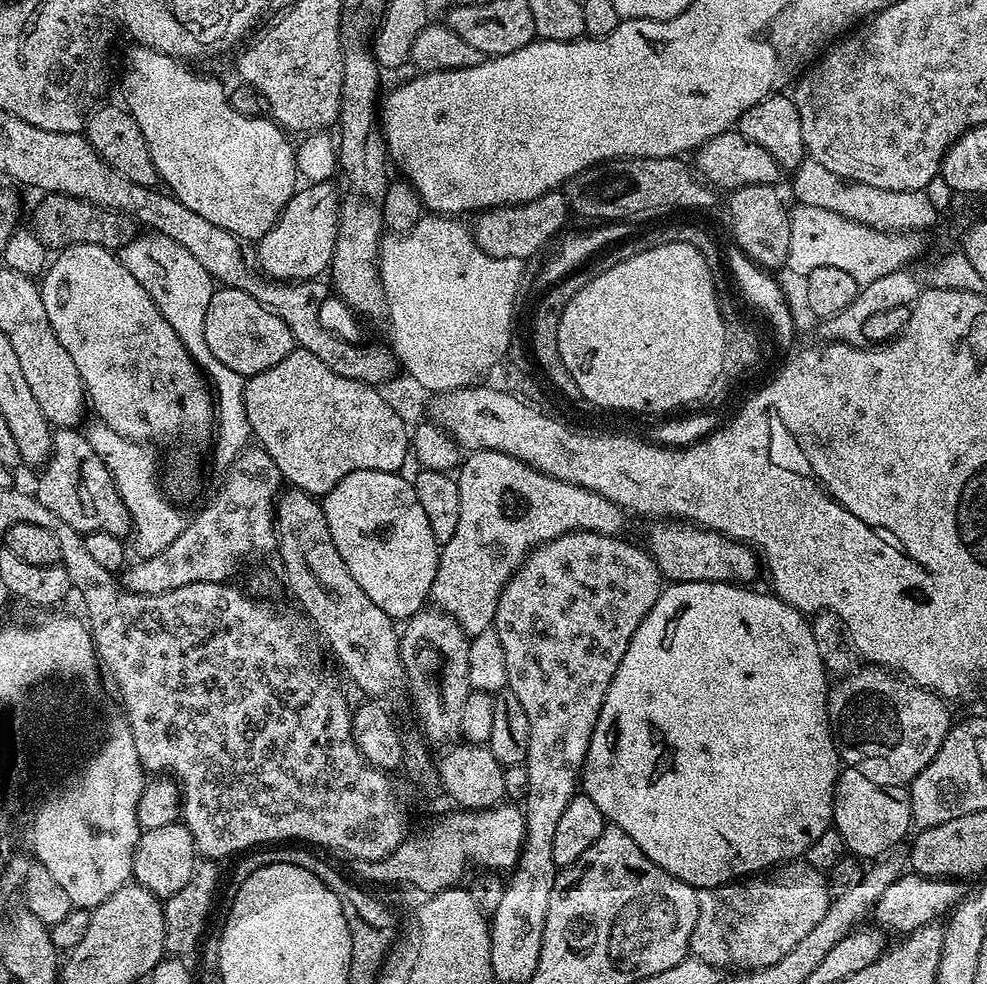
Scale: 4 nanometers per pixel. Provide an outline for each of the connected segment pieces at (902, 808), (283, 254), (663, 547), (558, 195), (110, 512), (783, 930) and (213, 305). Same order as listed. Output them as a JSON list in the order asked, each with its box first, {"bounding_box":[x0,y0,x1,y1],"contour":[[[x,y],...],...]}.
[{"bounding_box":[832,767,913,862],"contour":[[[845,767],[836,779],[832,823],[838,834],[842,834],[844,847],[851,855],[864,862],[875,861],[891,853],[888,851],[913,827],[909,789],[883,788],[878,782],[870,782],[858,769]]]},{"bounding_box":[254,182,341,282],"contour":[[[332,182],[309,183],[304,186],[308,188],[301,187],[290,202],[286,202],[278,222],[255,245],[254,260],[265,277],[281,282],[314,280],[329,271],[340,217],[341,193],[338,188],[336,192],[334,185]]]},{"bounding_box":[646,518,762,585],"contour":[[[660,518],[648,532],[646,551],[652,561],[658,566],[661,577],[665,581],[681,584],[682,582],[714,582],[715,584],[751,585],[756,575],[761,575],[762,564],[757,553],[741,540],[731,540],[720,532],[712,532],[709,528],[699,528],[696,524],[689,524],[678,520]]]},{"bounding_box":[472,190,570,260],"contour":[[[553,190],[530,203],[485,209],[477,215],[476,228],[474,224],[472,233],[479,248],[491,257],[528,260],[564,230],[562,228],[568,216],[570,209],[567,195],[563,191]]]},{"bounding_box":[34,428,133,539],"contour":[[[56,428],[52,434],[52,454],[43,465],[34,495],[66,526],[81,534],[98,532],[125,539],[133,531],[132,519],[124,499],[118,494],[116,480],[94,454],[87,435],[74,428]]]},{"bounding_box":[691,862,830,966],"contour":[[[785,862],[771,869],[767,875],[753,874],[733,880],[731,884],[719,884],[717,888],[701,888],[698,891],[698,922],[694,922],[691,955],[717,966],[763,966],[777,963],[785,952],[795,948],[797,940],[806,938],[806,934],[810,934],[810,930],[822,922],[830,903],[828,892],[830,884],[825,873],[803,862]]]},{"bounding_box":[206,286,294,378],"contour":[[[220,286],[213,291],[210,306],[206,306],[206,346],[222,366],[247,378],[278,366],[292,352],[294,341],[286,322],[266,305],[242,290]]]}]

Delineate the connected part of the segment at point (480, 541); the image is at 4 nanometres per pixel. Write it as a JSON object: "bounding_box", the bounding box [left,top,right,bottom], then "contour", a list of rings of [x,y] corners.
{"bounding_box":[430,450,625,638],"contour":[[[496,450],[469,451],[463,457],[455,481],[460,503],[458,526],[454,530],[454,538],[440,548],[430,600],[439,611],[450,614],[450,618],[456,620],[470,638],[489,631],[495,625],[498,598],[506,582],[517,572],[533,548],[558,538],[564,532],[597,532],[607,536],[620,536],[623,533],[625,509],[602,498],[602,494],[550,478],[526,462],[510,458],[510,454]]]}

